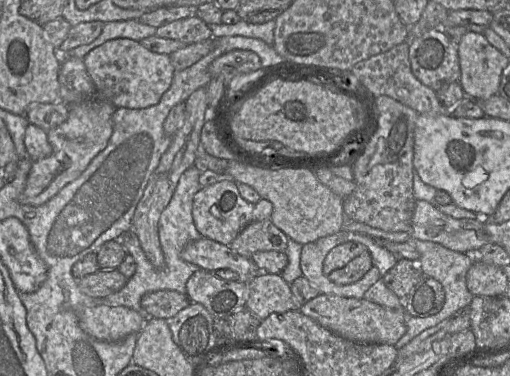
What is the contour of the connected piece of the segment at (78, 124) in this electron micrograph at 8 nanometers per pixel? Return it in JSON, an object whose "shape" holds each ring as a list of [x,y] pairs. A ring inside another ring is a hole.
{"shape":[[[97,90],[96,97],[70,106],[66,121],[46,131],[53,149],[52,154],[33,162],[19,202],[23,205],[40,206],[65,185],[79,178],[91,161],[107,147],[113,133],[113,115],[116,109],[108,101],[97,98]]]}

